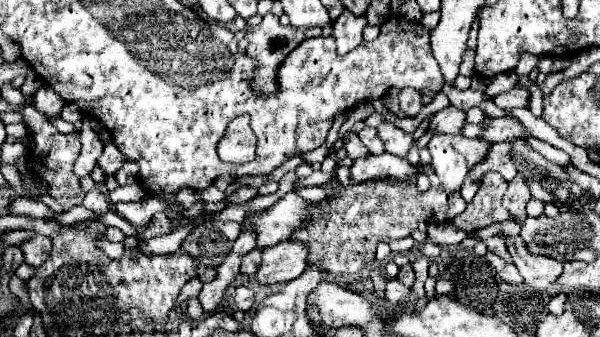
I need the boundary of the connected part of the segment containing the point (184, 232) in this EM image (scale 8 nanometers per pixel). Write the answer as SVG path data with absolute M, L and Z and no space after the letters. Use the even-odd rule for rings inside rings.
M190 222L188 226L180 226L178 230L166 234L166 236L158 236L158 238L150 238L150 240L142 240L138 242L136 250L144 252L144 254L174 254L180 250L180 242L184 242L184 238L190 234L192 228L196 228L198 222Z

